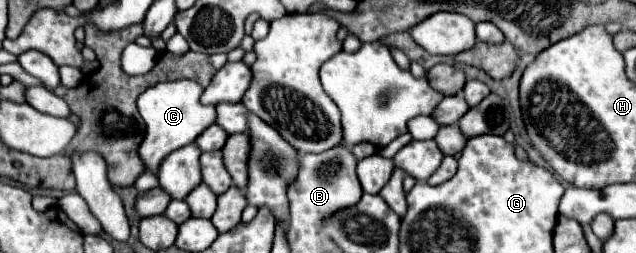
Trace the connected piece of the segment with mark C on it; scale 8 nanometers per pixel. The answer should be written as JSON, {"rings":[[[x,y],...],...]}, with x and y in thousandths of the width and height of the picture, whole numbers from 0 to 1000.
{"rings":[[[277,312],[248,328],[217,383],[217,439],[230,478],[230,534],[220,573],[220,621],[233,676],[245,684],[261,613],[302,565],[324,502],[340,478],[340,415],[314,407],[318,360],[321,344],[302,312]]]}

